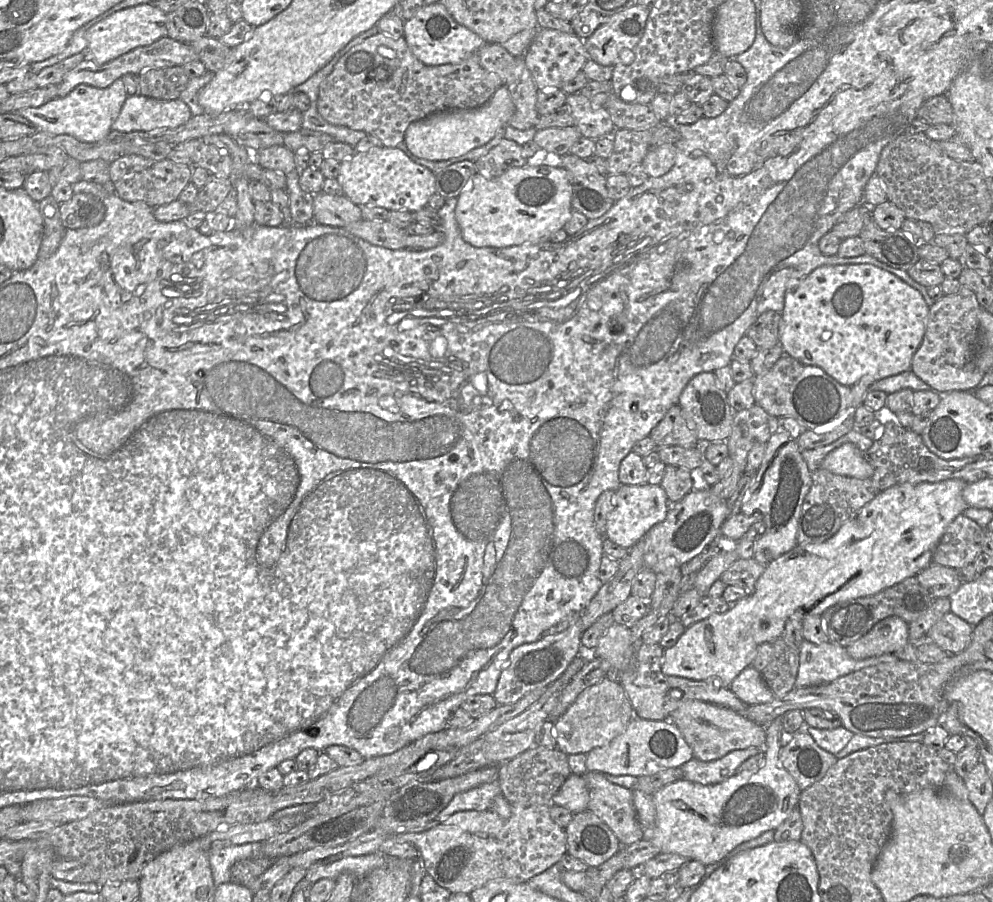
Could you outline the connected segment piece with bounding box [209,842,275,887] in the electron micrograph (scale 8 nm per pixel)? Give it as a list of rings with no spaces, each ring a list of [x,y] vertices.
[[[249,842],[216,848],[209,852],[209,862],[215,886],[231,882],[231,867],[240,860],[265,858],[271,865],[275,860],[263,855],[265,842]]]

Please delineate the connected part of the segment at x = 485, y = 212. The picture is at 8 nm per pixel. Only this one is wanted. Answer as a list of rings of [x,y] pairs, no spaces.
[[[547,165],[513,167],[494,178],[486,178],[477,172],[457,199],[456,220],[462,237],[476,248],[508,248],[549,242],[550,236],[570,220],[573,211],[569,174],[562,167]]]

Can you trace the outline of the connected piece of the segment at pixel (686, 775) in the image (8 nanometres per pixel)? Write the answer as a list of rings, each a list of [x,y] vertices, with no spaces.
[[[748,747],[733,750],[713,761],[701,761],[693,757],[680,767],[683,775],[682,779],[703,785],[723,782],[735,775],[738,767],[760,750],[763,749],[760,747]]]

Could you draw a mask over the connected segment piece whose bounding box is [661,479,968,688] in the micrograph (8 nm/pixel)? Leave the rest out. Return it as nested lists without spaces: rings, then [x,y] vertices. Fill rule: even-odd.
[[[959,479],[937,483],[904,483],[879,492],[829,540],[818,544],[797,545],[770,563],[759,578],[755,592],[737,602],[729,611],[712,615],[686,628],[677,643],[664,651],[662,673],[666,676],[713,682],[729,688],[735,677],[751,666],[758,647],[781,637],[790,617],[822,615],[837,603],[874,595],[908,577],[917,576],[931,564],[933,551],[947,526],[968,507],[962,496],[966,484]]]

